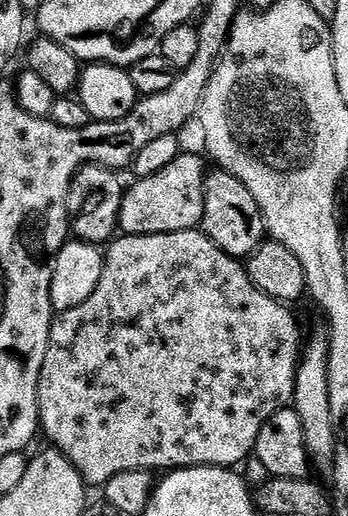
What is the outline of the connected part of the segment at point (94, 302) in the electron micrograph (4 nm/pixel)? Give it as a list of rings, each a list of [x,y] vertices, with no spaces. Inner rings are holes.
[[[199,228],[158,235],[117,236],[104,253],[102,279],[98,279],[94,295],[90,295],[86,303],[53,320],[50,347],[46,347],[46,363],[42,363],[38,383],[40,428],[43,436],[48,436],[47,444],[67,455],[92,487],[104,487],[120,472],[240,467],[236,465],[253,456],[262,427],[278,410],[285,408],[294,395],[296,368],[302,356],[302,337],[300,341],[300,325],[288,309],[291,308],[285,302],[270,299],[270,295],[261,291],[250,279],[247,268],[237,258],[219,249]]]

